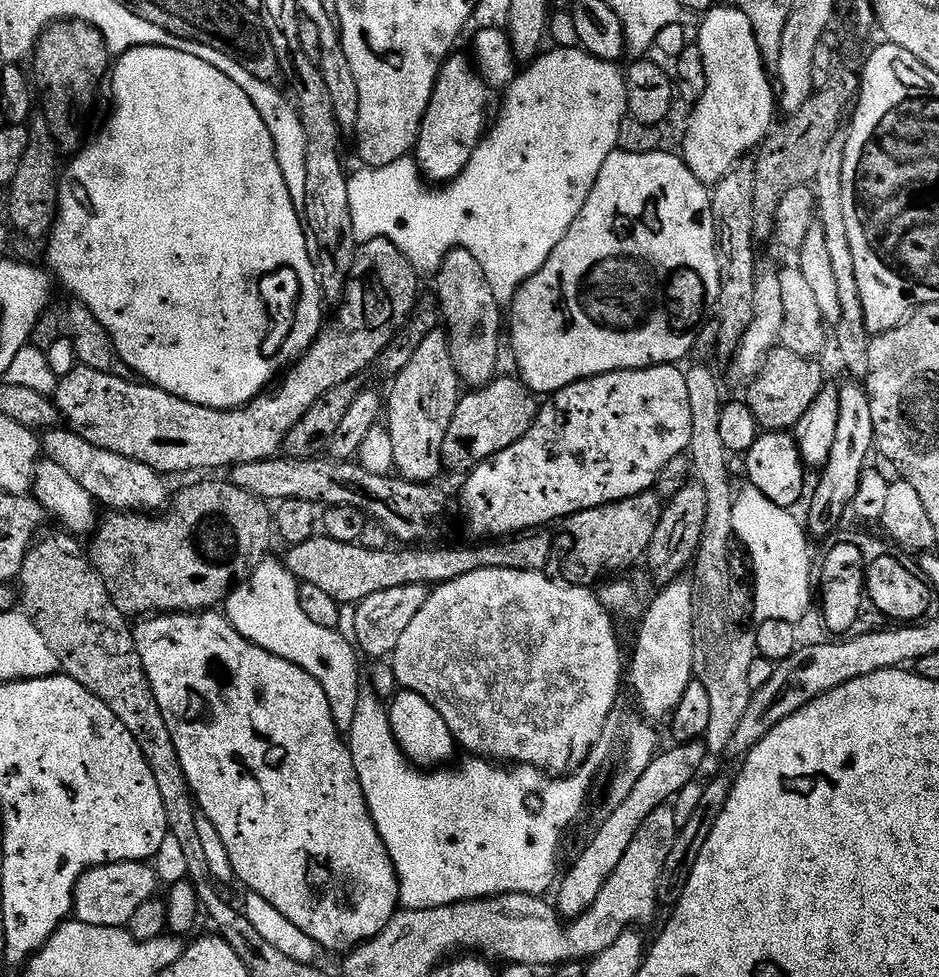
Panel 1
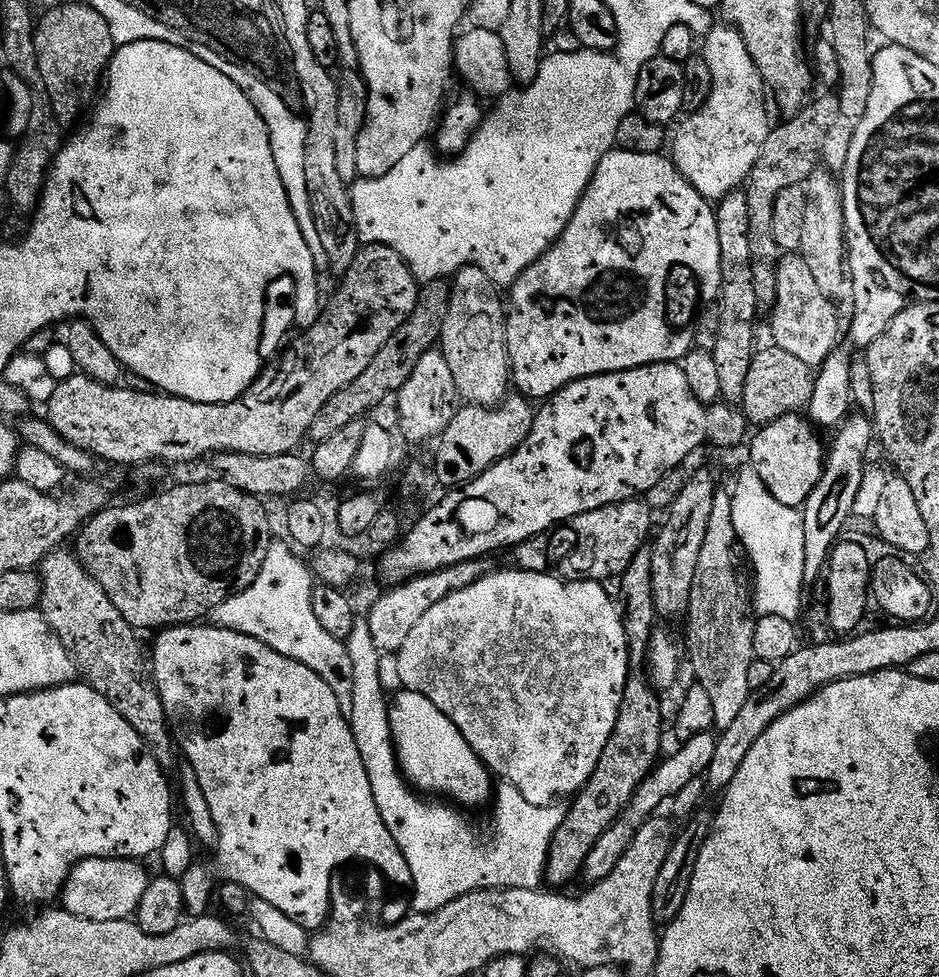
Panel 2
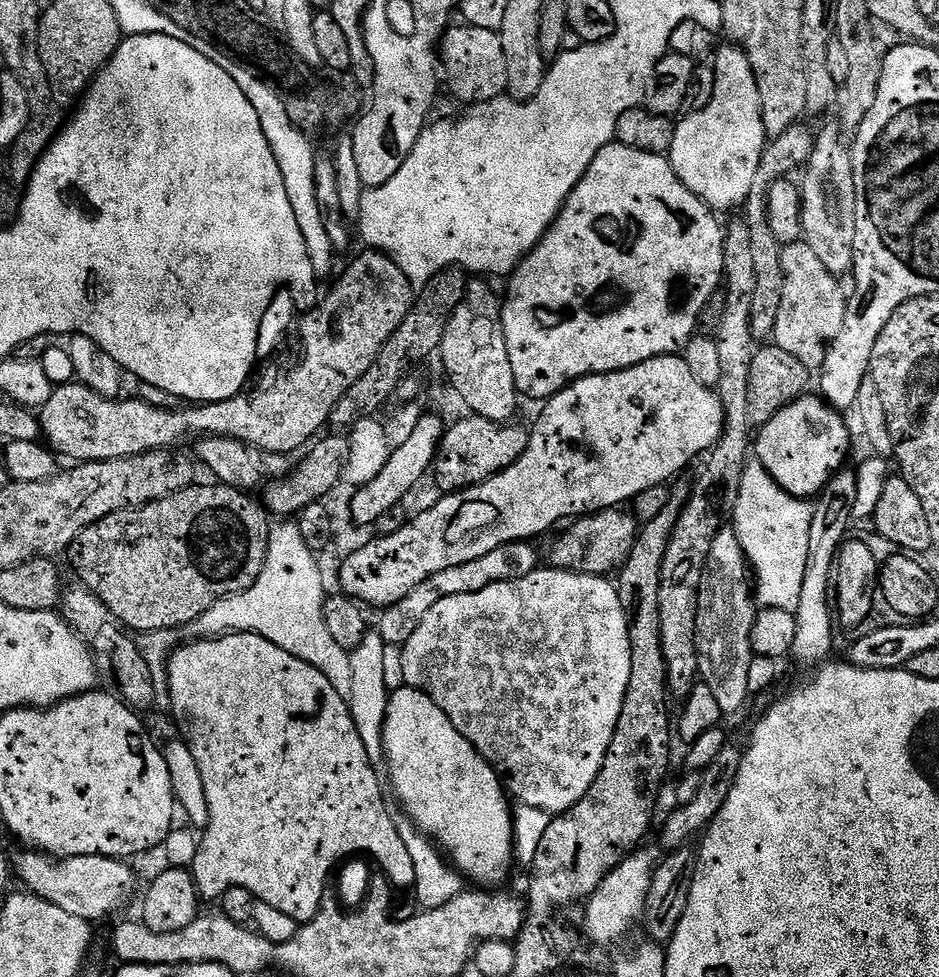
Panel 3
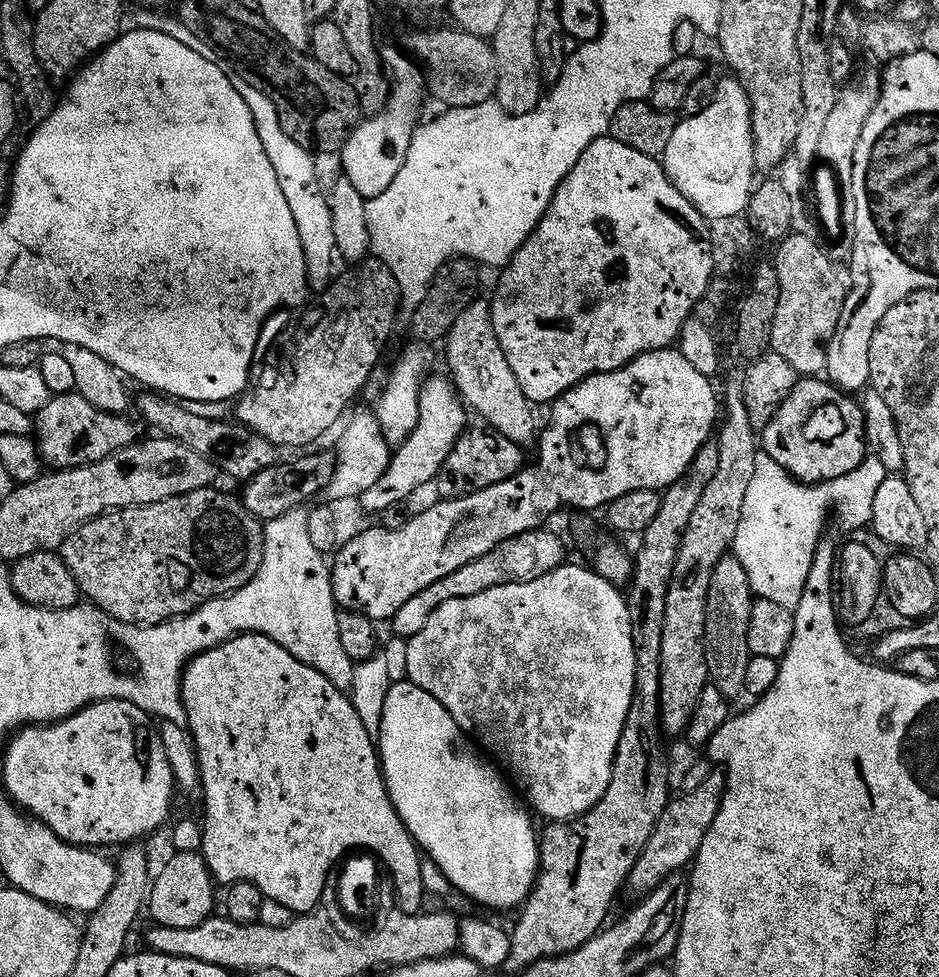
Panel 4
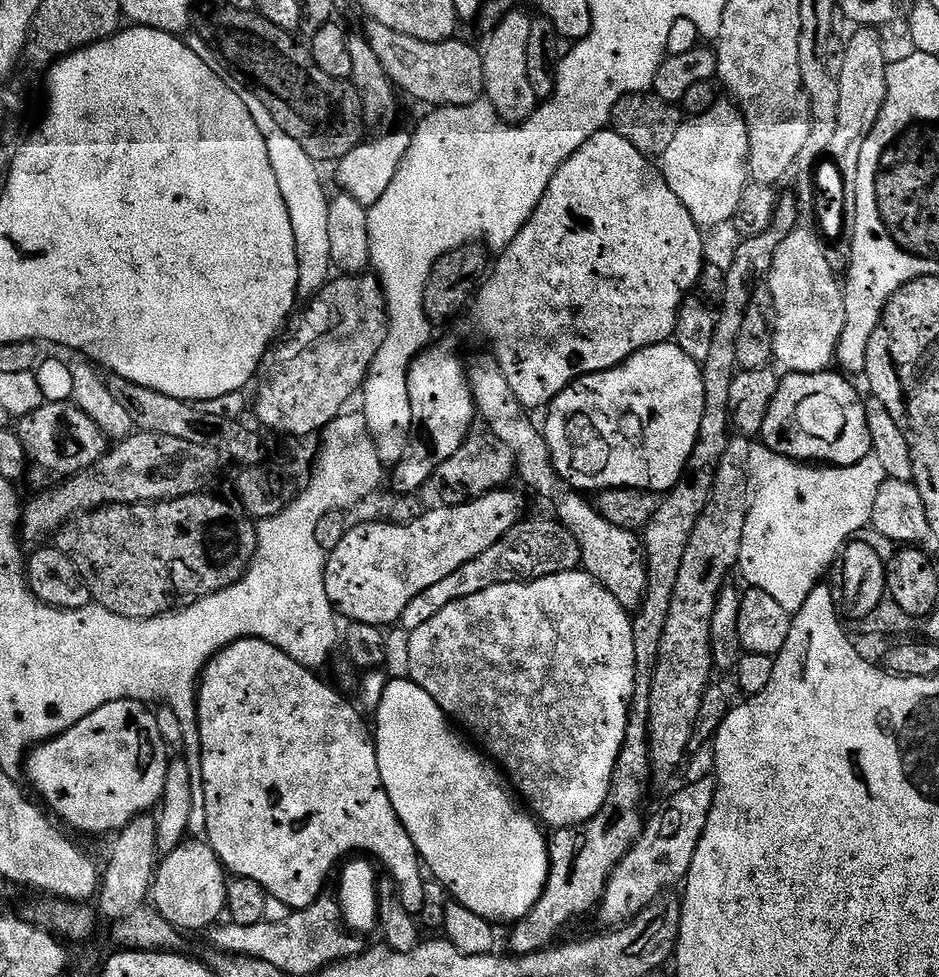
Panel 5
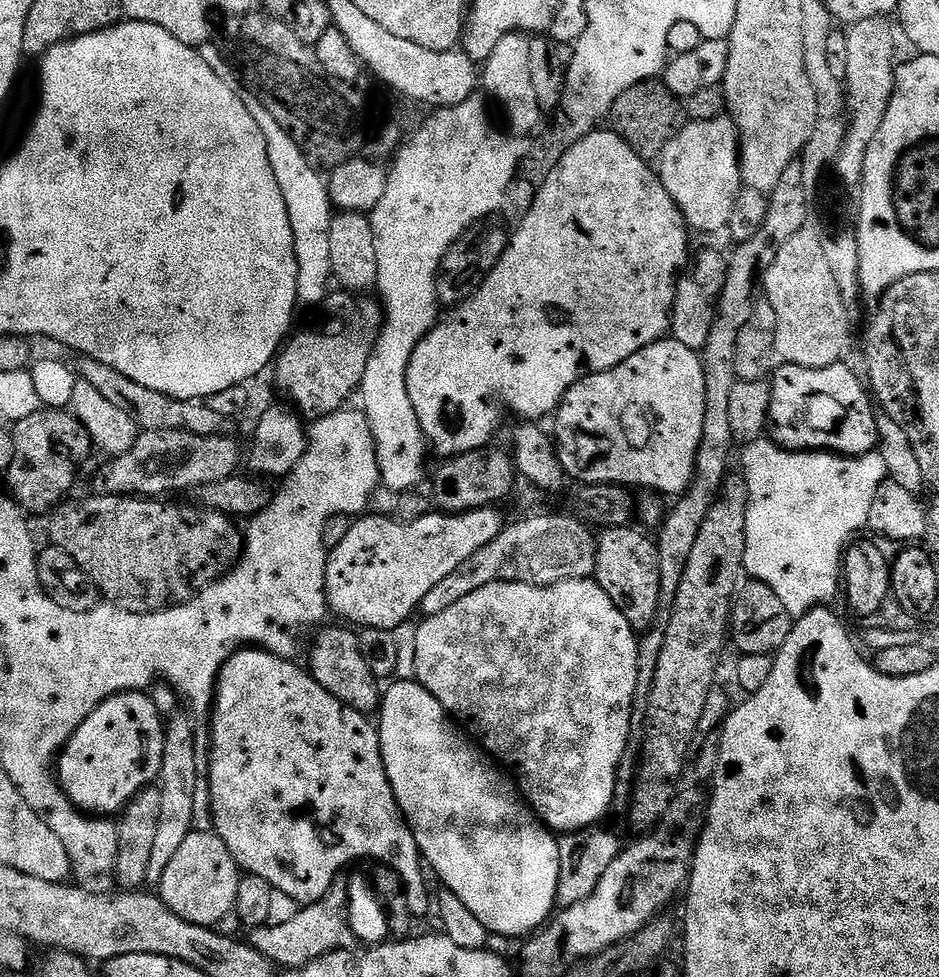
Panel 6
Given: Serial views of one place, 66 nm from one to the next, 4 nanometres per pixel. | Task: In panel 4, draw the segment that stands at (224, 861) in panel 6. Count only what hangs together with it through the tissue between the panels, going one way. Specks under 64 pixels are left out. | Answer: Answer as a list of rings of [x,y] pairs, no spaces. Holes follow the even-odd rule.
[[[176,852],[154,876],[150,889],[150,908],[152,906],[152,916],[156,919],[153,921],[161,928],[178,930],[198,926],[213,915],[212,907],[218,904],[216,891],[218,885],[200,852]]]

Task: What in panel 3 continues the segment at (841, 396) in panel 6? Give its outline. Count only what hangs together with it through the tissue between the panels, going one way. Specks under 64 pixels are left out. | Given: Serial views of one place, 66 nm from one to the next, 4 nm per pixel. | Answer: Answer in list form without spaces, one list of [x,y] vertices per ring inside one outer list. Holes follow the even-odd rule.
[[[819,395],[799,396],[759,429],[760,437],[754,440],[755,459],[791,496],[819,497],[828,481],[847,465],[844,463],[852,448],[852,432],[840,416],[843,415]]]

